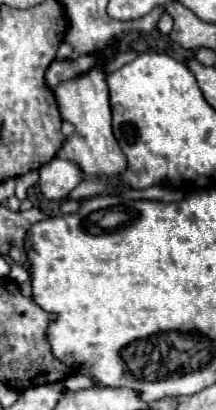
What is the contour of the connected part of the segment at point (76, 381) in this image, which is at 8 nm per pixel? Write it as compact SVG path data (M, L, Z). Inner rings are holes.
M73 373L67 379L63 379L63 385L67 391L77 391L77 389L91 389L93 387L93 377L85 377L83 373Z

